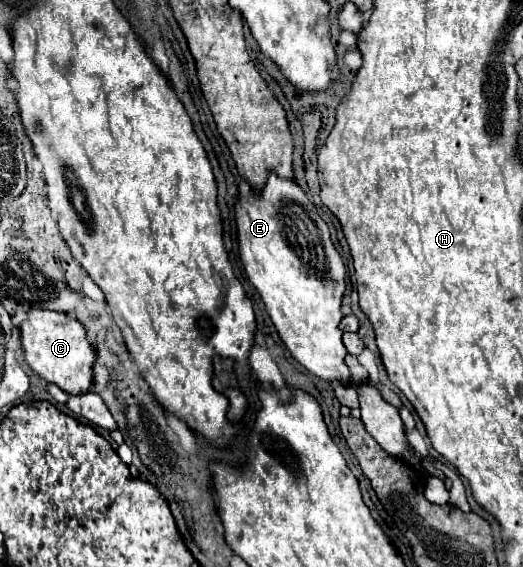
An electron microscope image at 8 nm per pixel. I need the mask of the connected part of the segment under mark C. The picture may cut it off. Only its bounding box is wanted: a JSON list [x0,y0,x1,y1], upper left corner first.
[20,311,94,395]

